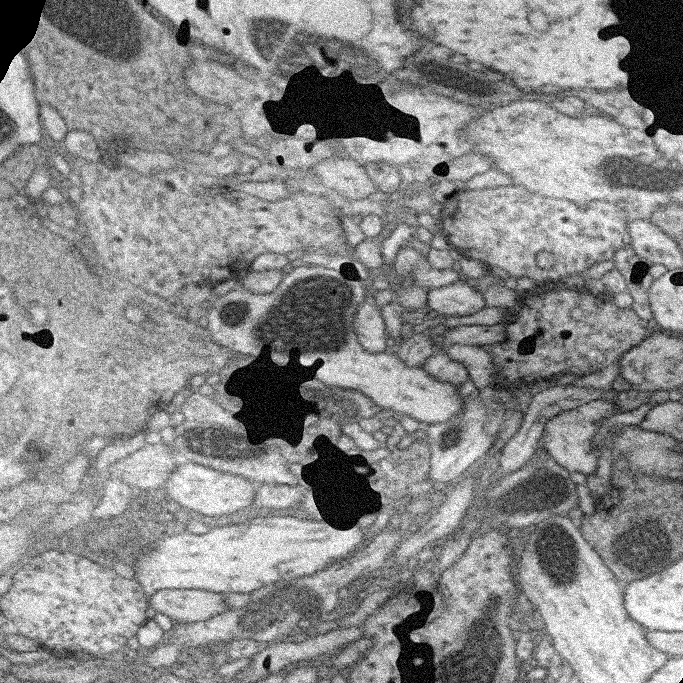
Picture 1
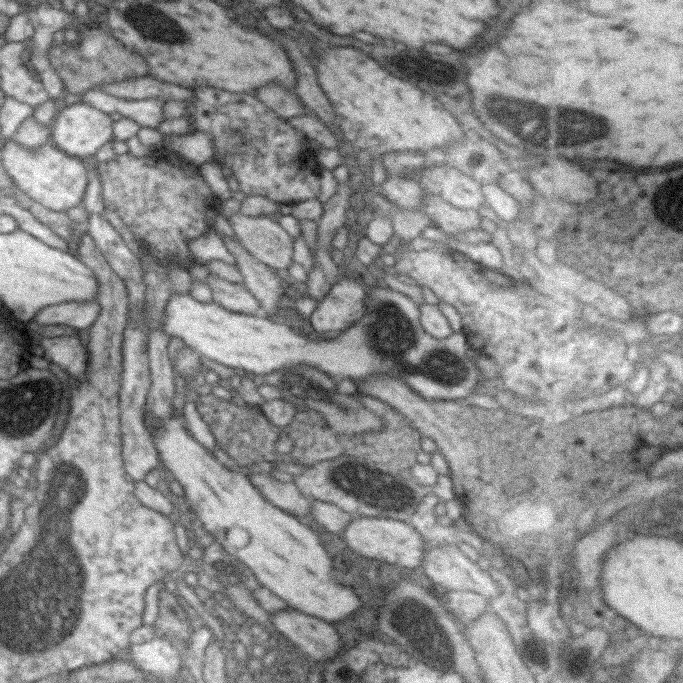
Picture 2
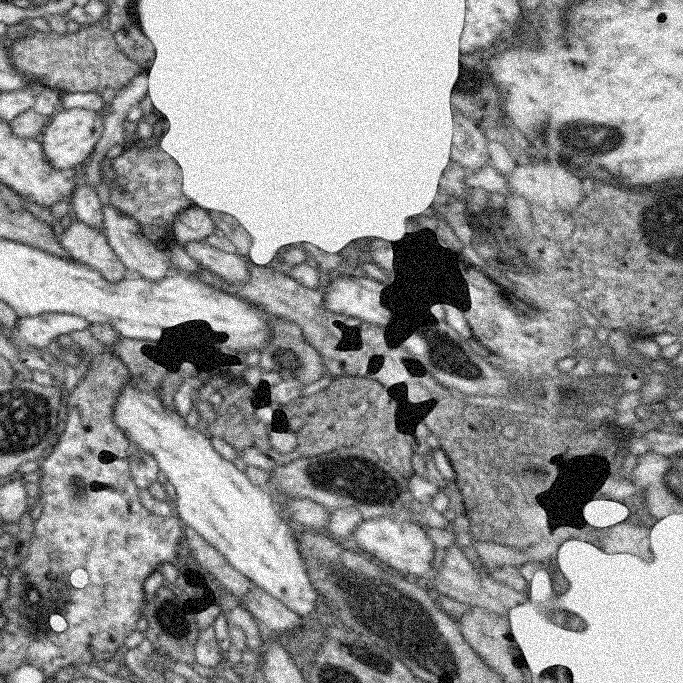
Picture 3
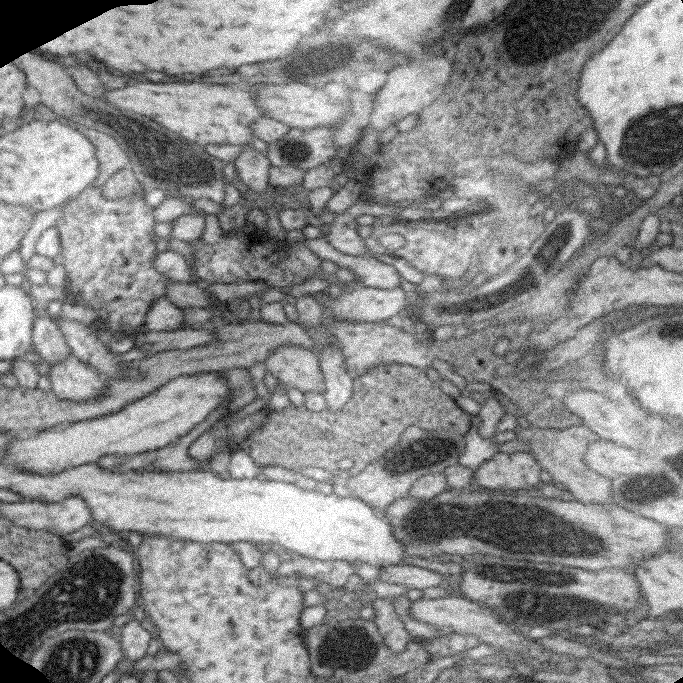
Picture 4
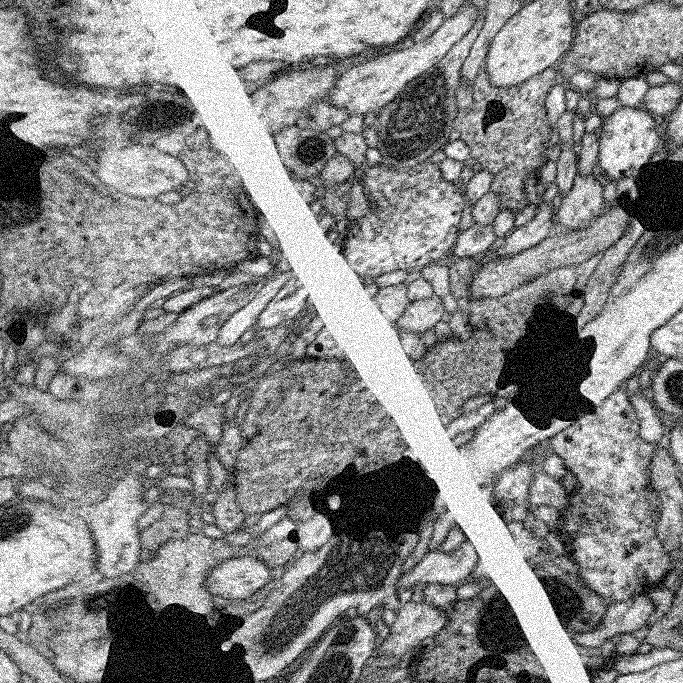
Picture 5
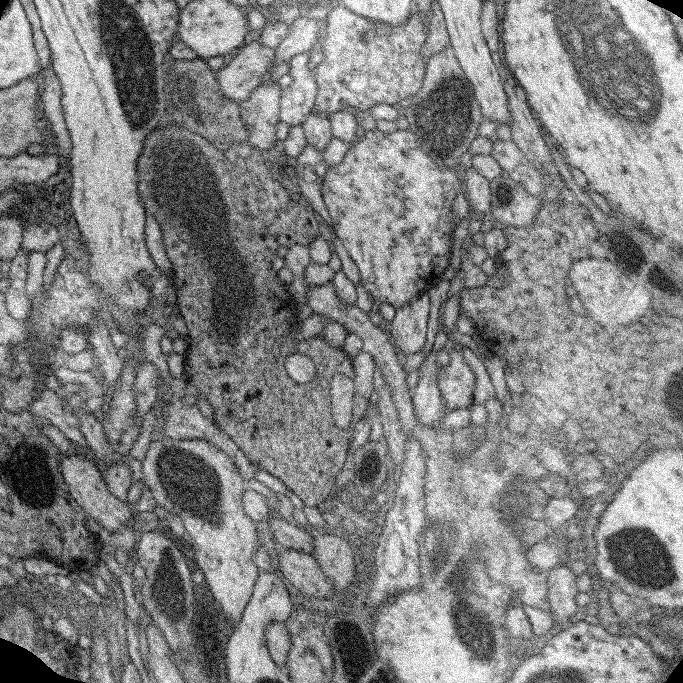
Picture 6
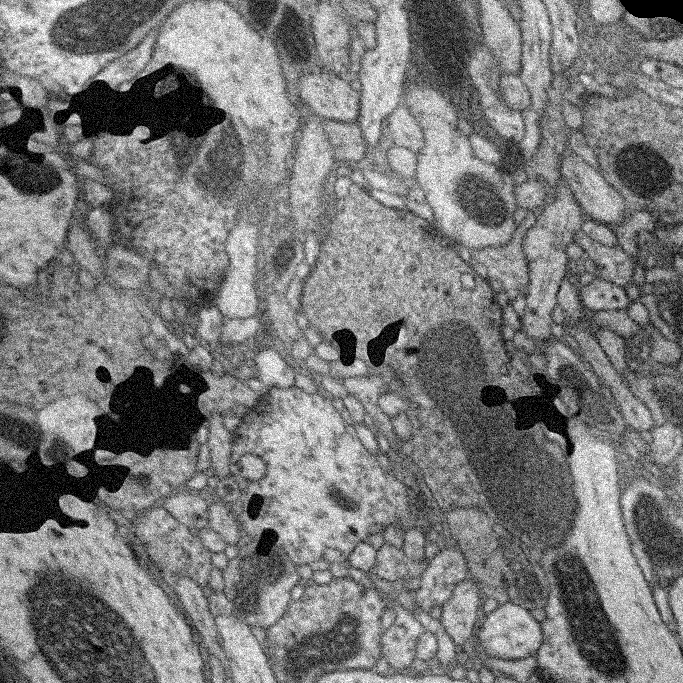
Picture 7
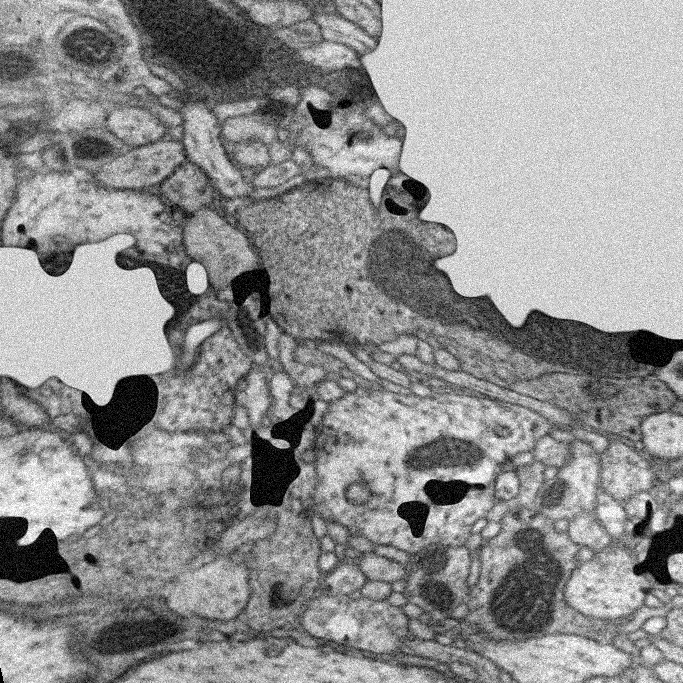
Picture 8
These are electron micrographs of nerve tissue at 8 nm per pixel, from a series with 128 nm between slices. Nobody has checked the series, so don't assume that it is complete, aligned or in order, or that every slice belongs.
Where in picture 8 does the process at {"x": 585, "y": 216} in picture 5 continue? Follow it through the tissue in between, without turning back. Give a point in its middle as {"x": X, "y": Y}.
{"x": 625, "y": 473}

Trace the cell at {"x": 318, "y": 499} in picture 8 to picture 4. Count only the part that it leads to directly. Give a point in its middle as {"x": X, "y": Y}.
{"x": 253, "y": 254}

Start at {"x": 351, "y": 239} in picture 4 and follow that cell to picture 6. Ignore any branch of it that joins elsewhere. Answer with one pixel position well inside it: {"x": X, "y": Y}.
{"x": 428, "y": 408}

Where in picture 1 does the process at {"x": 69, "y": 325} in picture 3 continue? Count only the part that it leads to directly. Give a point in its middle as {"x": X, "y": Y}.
{"x": 567, "y": 437}

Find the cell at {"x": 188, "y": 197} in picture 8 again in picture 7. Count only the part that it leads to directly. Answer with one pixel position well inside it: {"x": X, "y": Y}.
{"x": 346, "y": 142}

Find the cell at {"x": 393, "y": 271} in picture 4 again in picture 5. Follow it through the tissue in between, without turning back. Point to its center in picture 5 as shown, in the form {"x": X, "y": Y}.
{"x": 290, "y": 307}

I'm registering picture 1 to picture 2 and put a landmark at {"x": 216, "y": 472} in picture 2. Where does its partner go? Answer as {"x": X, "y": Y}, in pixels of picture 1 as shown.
{"x": 374, "y": 519}

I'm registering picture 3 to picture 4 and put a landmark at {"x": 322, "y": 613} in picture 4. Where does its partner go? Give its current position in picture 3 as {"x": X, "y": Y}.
{"x": 170, "y": 571}

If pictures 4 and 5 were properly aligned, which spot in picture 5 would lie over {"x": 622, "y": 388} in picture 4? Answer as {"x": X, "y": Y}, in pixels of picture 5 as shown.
{"x": 63, "y": 556}

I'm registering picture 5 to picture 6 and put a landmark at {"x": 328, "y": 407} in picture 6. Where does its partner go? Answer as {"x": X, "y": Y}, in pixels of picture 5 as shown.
{"x": 290, "y": 404}

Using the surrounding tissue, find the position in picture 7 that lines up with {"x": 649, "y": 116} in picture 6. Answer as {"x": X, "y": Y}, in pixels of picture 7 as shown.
{"x": 54, "y": 607}

